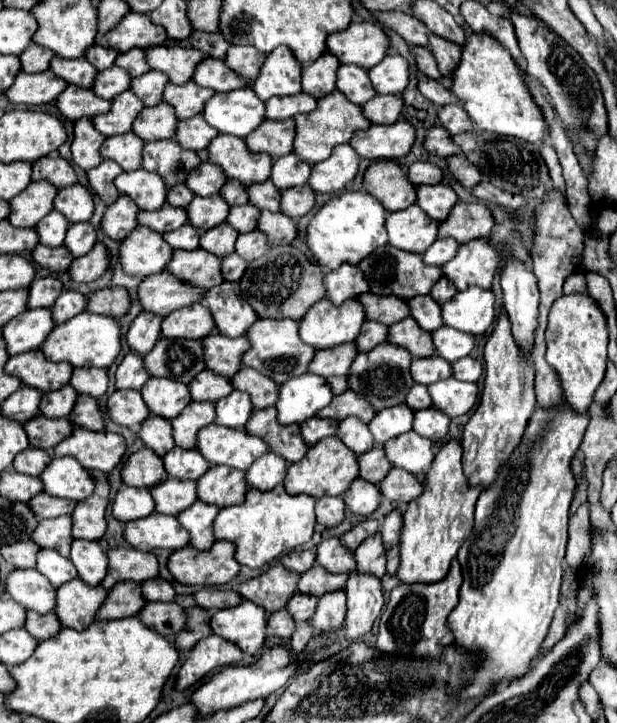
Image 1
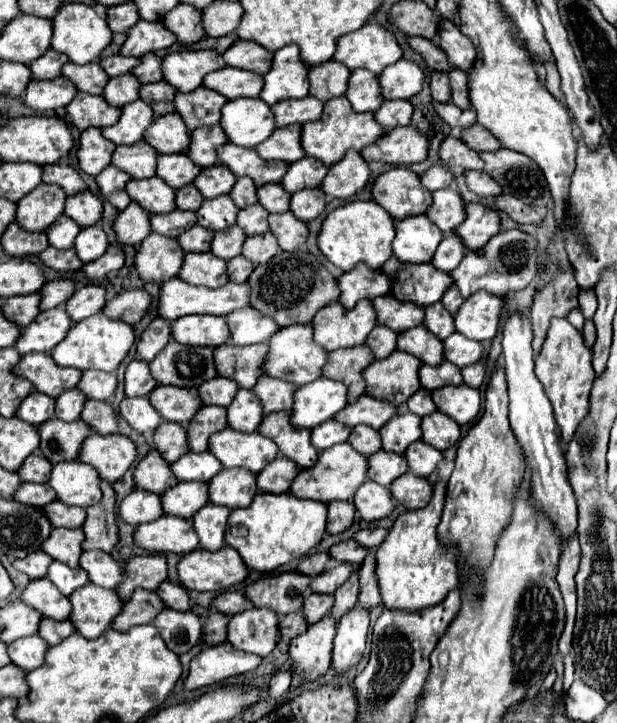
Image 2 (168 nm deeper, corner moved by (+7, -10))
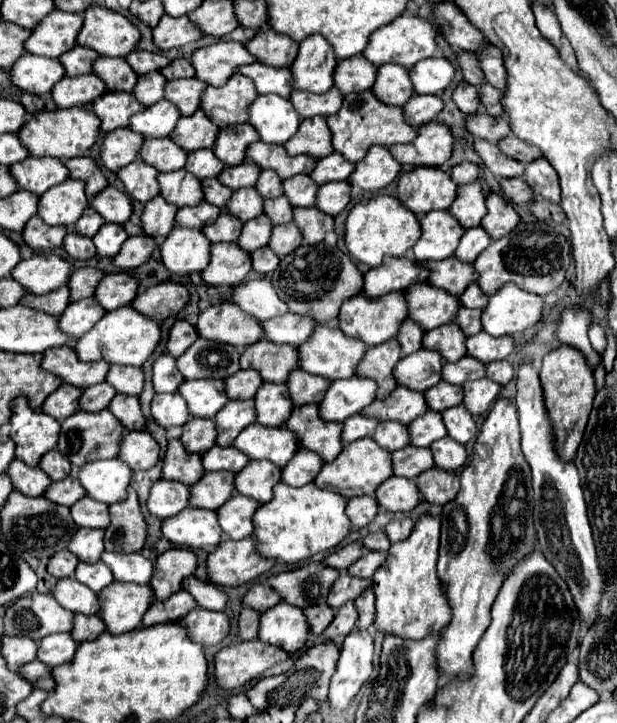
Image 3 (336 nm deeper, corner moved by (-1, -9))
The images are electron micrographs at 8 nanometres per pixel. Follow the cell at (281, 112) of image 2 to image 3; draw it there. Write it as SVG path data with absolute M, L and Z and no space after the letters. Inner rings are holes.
M332 87L330 91L326 91L322 95L306 95L306 91L302 91L302 93L294 91L290 97L294 109L300 113L302 119L316 117L316 115L332 115L332 113L340 111L342 99L344 99L344 95L336 87Z

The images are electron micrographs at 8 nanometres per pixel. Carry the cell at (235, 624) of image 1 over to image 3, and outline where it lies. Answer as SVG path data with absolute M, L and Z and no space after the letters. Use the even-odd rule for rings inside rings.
M278 603L260 619L258 639L270 645L284 647L290 653L304 649L308 637L310 625L306 623L304 611L290 603Z

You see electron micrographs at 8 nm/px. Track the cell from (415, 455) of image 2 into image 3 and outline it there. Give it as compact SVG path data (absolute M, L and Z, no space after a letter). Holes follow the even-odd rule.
M450 437L438 439L436 443L432 443L430 449L434 453L434 463L444 471L456 471L466 465L466 459L468 459L466 447Z

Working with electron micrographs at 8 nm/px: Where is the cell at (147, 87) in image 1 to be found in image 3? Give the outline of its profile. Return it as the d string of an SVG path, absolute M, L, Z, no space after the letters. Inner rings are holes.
M172 79L166 85L166 99L178 105L182 115L192 115L196 109L200 109L202 91L206 91L206 83L200 79Z

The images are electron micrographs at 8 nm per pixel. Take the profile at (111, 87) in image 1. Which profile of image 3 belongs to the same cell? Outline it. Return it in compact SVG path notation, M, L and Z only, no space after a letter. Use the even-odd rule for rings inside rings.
M152 71L146 75L140 75L138 87L134 87L132 95L146 107L158 103L164 97L164 87L166 87L166 77L160 71Z

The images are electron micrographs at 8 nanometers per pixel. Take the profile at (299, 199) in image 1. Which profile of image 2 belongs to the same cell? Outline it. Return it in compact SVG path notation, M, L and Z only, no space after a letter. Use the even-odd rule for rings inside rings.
M320 188L302 190L292 194L290 198L290 212L294 212L294 216L298 216L298 220L302 222L318 218L324 212L324 206L326 206L326 194Z

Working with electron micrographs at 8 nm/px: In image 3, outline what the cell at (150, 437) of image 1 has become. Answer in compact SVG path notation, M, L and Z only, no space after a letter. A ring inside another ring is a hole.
M190 419L184 425L184 433L180 437L184 447L192 453L204 455L210 447L216 445L216 427L212 419Z

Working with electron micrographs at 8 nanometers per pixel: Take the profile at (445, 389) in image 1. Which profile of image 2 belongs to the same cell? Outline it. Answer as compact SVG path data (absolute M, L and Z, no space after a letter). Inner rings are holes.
M466 384L438 388L432 392L432 400L442 414L454 418L460 426L474 420L480 412L480 392Z

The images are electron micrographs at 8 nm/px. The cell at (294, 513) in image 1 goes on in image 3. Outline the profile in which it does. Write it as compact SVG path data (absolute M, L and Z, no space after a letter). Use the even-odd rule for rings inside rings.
M278 483L274 487L274 499L260 505L254 513L254 537L258 539L258 551L264 557L278 559L282 563L298 563L336 547L350 533L346 503L346 497L320 489L314 483L298 489Z

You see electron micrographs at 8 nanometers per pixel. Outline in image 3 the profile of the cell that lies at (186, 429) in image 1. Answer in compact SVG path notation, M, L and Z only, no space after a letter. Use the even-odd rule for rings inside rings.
M254 399L230 401L226 407L218 411L214 421L218 425L218 445L220 447L232 445L238 433L256 421L254 419Z

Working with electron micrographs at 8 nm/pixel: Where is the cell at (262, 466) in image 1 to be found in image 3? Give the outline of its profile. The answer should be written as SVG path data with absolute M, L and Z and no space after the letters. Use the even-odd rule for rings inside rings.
M302 447L296 457L282 469L282 481L292 487L304 487L316 479L322 465L324 459L318 453L310 453Z

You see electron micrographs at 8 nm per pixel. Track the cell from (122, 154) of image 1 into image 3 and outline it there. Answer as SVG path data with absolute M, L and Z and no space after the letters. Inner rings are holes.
M170 137L166 139L146 139L140 151L140 159L158 171L176 171L186 165L186 151L178 147Z

